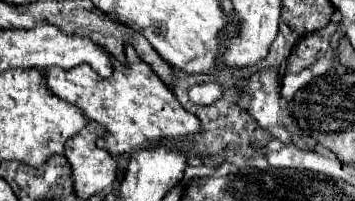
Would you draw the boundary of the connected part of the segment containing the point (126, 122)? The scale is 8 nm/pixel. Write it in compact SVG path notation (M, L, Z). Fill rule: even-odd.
M125 45L125 59L127 63L119 63L111 55L111 77L101 77L89 65L81 65L71 71L49 67L45 69L45 81L53 95L79 107L89 119L95 119L107 129L107 135L97 139L97 147L109 151L113 157L149 143L157 143L161 139L199 133L199 119L181 107L165 83L155 75L155 71L137 57L131 45Z

